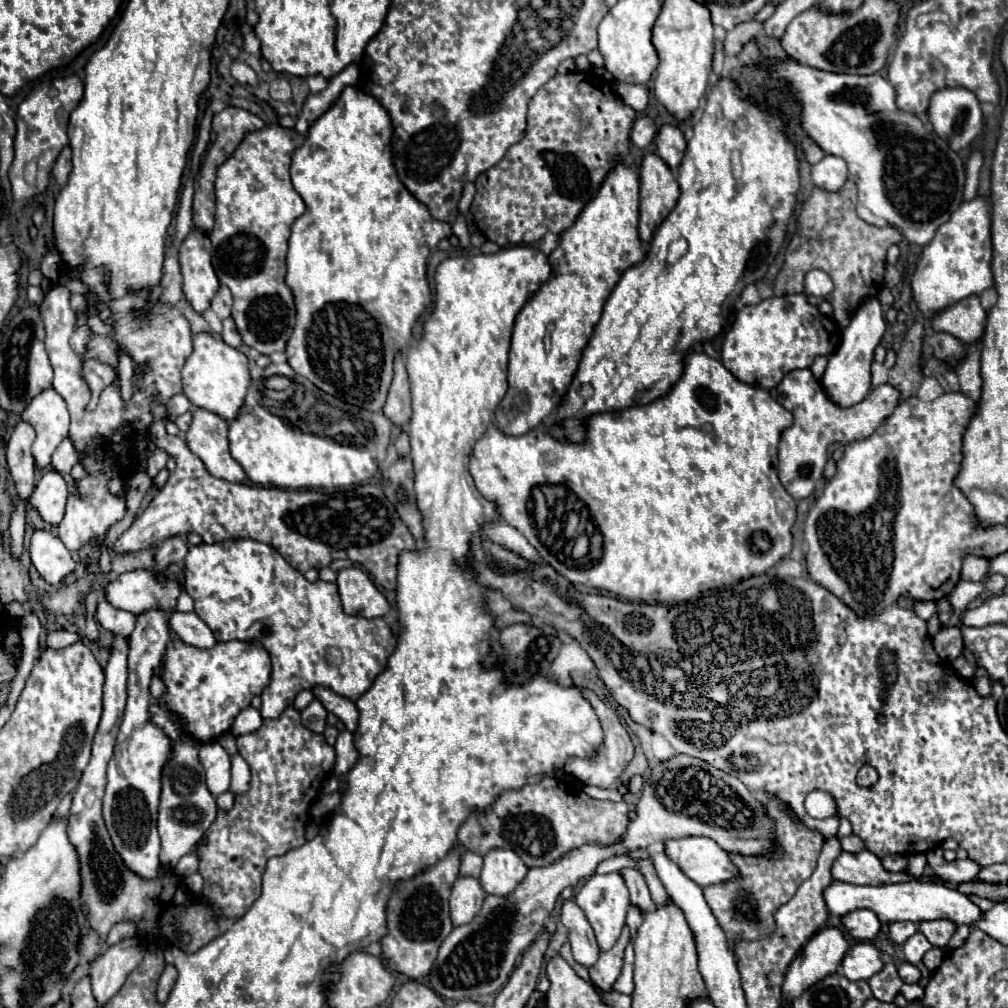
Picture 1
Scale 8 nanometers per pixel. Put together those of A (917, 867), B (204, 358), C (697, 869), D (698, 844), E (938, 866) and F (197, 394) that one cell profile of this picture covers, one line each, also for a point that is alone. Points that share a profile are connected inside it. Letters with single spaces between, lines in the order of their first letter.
A
B F
C D
E

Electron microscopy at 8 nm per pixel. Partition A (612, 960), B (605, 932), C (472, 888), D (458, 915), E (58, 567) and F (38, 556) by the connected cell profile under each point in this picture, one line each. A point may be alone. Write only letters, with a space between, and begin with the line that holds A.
A
B
C D
E F

